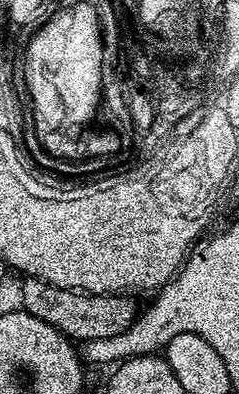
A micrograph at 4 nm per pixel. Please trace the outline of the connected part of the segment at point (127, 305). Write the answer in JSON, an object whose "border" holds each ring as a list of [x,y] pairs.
{"border":[[[26,277],[21,283],[23,288],[23,308],[31,316],[51,324],[70,340],[78,343],[91,340],[103,340],[107,336],[119,336],[131,328],[139,316],[139,306],[132,302],[132,297],[125,294],[87,294],[80,290],[64,290],[52,286],[42,278]]]}

